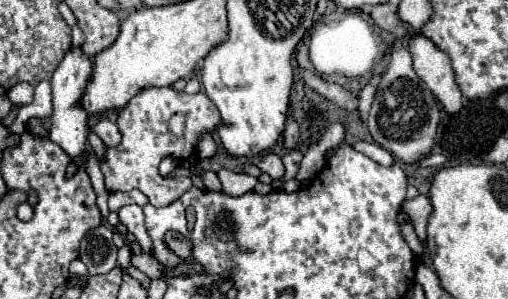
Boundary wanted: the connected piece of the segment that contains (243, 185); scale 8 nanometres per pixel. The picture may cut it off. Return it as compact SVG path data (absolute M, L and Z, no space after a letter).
M220 170L218 178L222 182L222 190L228 196L242 196L246 192L252 192L256 182L258 182L258 178L254 178L250 174L234 174L228 170Z

